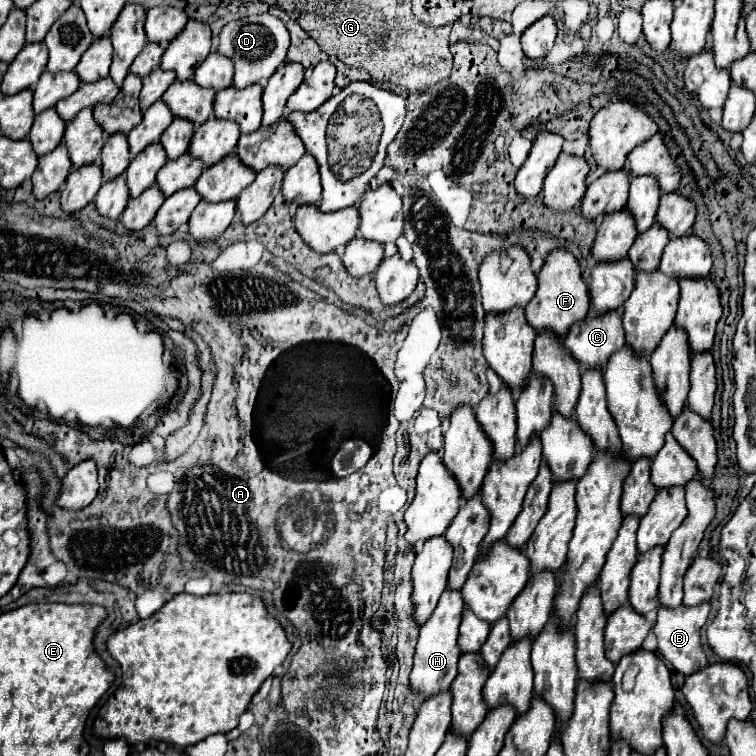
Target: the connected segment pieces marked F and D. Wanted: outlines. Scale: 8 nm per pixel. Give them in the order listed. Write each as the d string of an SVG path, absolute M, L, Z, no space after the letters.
M566 249L550 251L538 273L538 289L532 297L532 301L526 305L528 323L532 323L532 327L536 331L552 329L556 335L566 335L568 327L572 323L586 319L588 307L590 307L590 295L588 295L586 283L582 279L576 257Z
M260 13L260 15L242 17L238 21L228 23L220 33L218 53L232 57L234 67L236 67L234 85L238 89L242 89L242 87L248 87L254 83L264 85L272 77L272 73L284 63L288 45L290 45L290 33L288 33L286 25L274 15Z

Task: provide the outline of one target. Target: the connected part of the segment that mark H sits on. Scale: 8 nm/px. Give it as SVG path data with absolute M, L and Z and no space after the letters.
M446 589L434 609L434 613L428 617L428 621L420 629L420 639L416 645L416 655L414 655L414 667L410 673L410 687L420 693L424 699L450 689L450 683L454 681L458 673L458 659L462 655L458 647L458 627L460 627L460 617L464 609L464 599L460 591Z

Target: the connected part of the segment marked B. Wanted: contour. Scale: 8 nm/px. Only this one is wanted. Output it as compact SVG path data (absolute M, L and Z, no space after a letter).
M710 601L700 603L696 607L682 605L676 609L670 609L670 607L658 609L658 617L654 625L654 635L658 639L658 651L668 663L674 665L676 671L684 675L692 675L694 671L700 671L708 663L706 653L702 649L702 641L700 641L700 629L708 621L708 613L710 613Z

